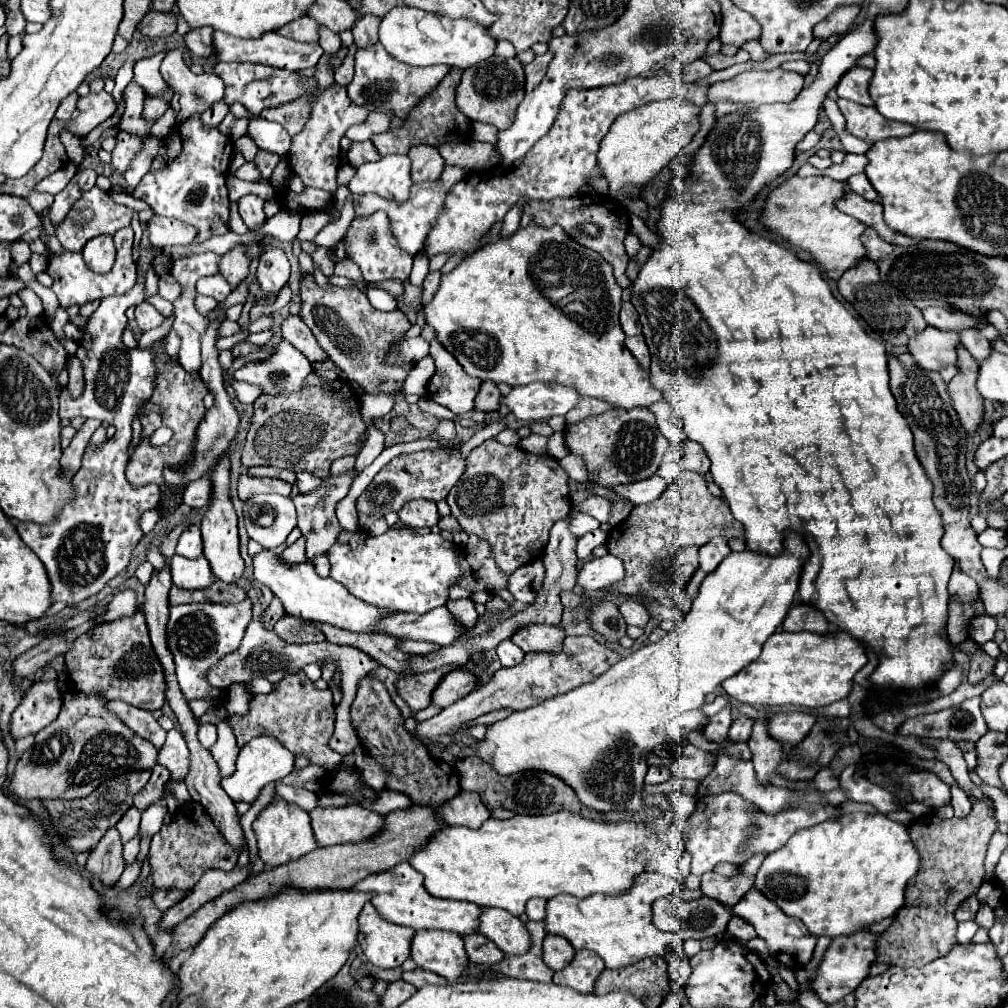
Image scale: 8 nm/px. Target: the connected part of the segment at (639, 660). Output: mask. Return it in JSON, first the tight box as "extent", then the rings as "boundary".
{"extent":[475,531,811,811],"boundary":[[[787,531],[783,539],[783,551],[775,557],[765,553],[753,553],[749,549],[729,553],[715,573],[709,573],[699,589],[697,599],[685,621],[659,643],[649,643],[593,681],[571,689],[569,693],[551,697],[541,705],[515,711],[507,719],[501,719],[487,727],[485,739],[475,745],[475,753],[491,765],[499,775],[513,775],[519,771],[543,771],[565,781],[579,797],[579,801],[595,811],[641,811],[643,809],[643,777],[647,773],[647,751],[663,743],[681,741],[681,755],[673,759],[670,772],[683,772],[685,779],[703,781],[715,767],[715,755],[691,745],[677,731],[677,717],[685,711],[699,709],[705,703],[705,695],[713,693],[717,685],[739,673],[761,653],[763,643],[783,623],[795,593],[799,589],[799,577],[803,563],[811,551],[797,531]]]}

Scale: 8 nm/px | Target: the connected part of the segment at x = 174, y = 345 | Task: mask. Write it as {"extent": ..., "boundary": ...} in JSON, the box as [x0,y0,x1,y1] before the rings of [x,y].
{"extent":[165,333,181,357],"boundary":[[[169,333],[169,337],[167,337],[167,341],[165,341],[165,353],[169,355],[169,357],[177,357],[177,353],[179,353],[179,345],[181,345],[181,339],[177,337],[177,333]]]}

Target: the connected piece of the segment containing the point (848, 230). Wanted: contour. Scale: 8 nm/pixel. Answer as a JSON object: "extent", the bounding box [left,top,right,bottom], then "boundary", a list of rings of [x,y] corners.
{"extent":[761,175,867,281],"boundary":[[[793,175],[781,187],[777,187],[775,191],[769,193],[765,211],[761,215],[761,223],[765,227],[769,227],[773,233],[781,235],[791,245],[797,245],[797,247],[801,247],[805,251],[811,251],[811,255],[815,257],[815,261],[821,267],[825,267],[827,277],[833,279],[833,281],[837,281],[847,269],[851,269],[853,265],[857,265],[859,259],[867,259],[867,249],[861,243],[861,235],[865,231],[863,229],[865,225],[861,221],[857,221],[855,217],[839,211],[837,205],[835,205],[843,197],[845,187],[847,187],[847,181],[835,181],[835,179],[823,177],[823,175],[817,175],[817,177],[797,177],[797,175]]]}

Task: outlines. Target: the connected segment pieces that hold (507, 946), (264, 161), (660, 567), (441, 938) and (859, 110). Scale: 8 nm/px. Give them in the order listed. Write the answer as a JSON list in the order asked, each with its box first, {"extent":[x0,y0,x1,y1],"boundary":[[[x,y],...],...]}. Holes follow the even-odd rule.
[{"extent":[479,909,531,955],"boundary":[[[483,909],[479,931],[487,935],[505,955],[523,955],[531,947],[531,937],[519,917],[501,909]]]},{"extent":[255,153,281,179],"boundary":[[[257,153],[257,157],[255,157],[255,165],[261,171],[261,177],[263,179],[269,179],[271,177],[271,173],[277,167],[279,161],[281,161],[281,157],[275,155],[275,153]]]},{"extent":[605,471,745,599],"boundary":[[[683,471],[661,497],[647,505],[637,505],[625,525],[617,525],[609,533],[607,551],[619,557],[625,565],[625,577],[605,591],[629,597],[673,599],[699,569],[699,547],[709,539],[745,539],[745,527],[731,515],[725,499],[709,493],[707,483],[699,473]],[[609,540],[609,541],[608,541]]]},{"extent":[411,931,469,983],"boundary":[[[419,931],[413,937],[411,959],[427,971],[445,977],[449,983],[459,981],[469,967],[469,955],[463,947],[463,939],[457,933],[447,931]]]},{"extent":[837,99,915,143],"boundary":[[[837,99],[837,105],[847,119],[847,131],[863,141],[877,143],[889,137],[907,137],[915,133],[913,125],[889,121],[875,107],[865,107],[847,99]]]}]

